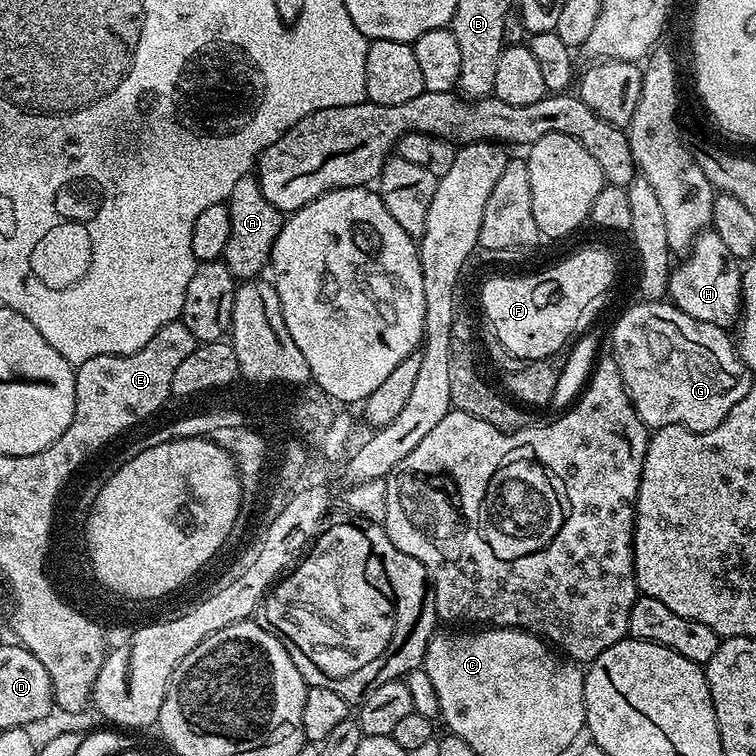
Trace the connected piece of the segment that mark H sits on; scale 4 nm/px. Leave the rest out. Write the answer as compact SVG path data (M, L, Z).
M705 230L681 260L684 261L677 263L668 274L667 299L702 322L731 329L731 324L733 327L742 316L742 268L737 257L726 250L716 232Z

